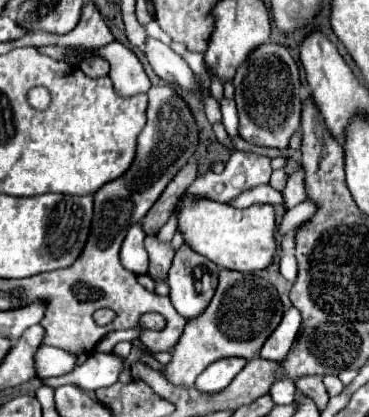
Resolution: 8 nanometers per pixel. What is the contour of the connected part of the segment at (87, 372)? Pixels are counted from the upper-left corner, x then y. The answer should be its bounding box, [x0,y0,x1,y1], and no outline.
[43,351,125,391]

